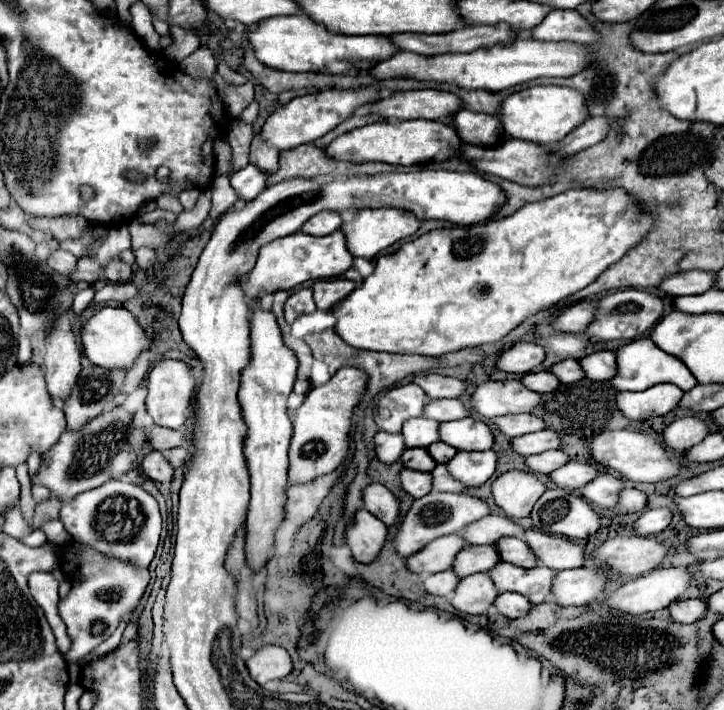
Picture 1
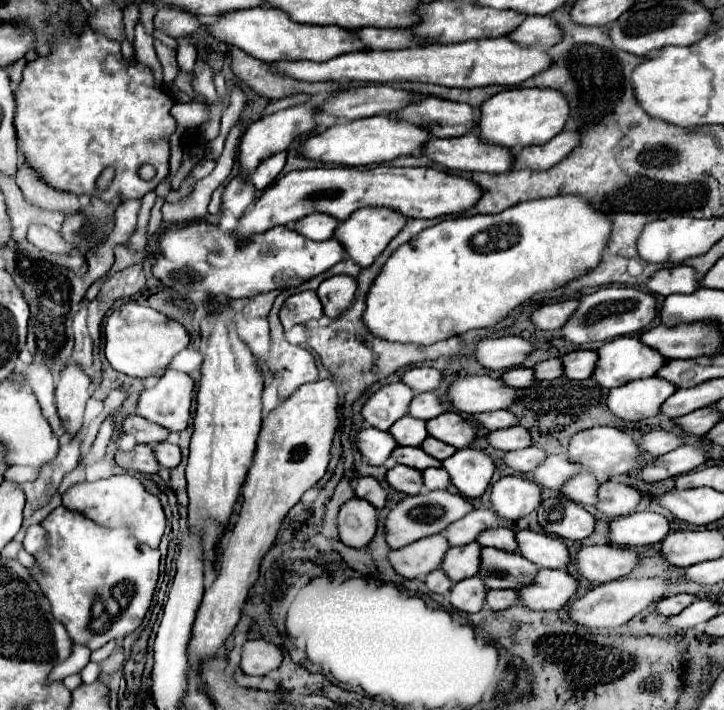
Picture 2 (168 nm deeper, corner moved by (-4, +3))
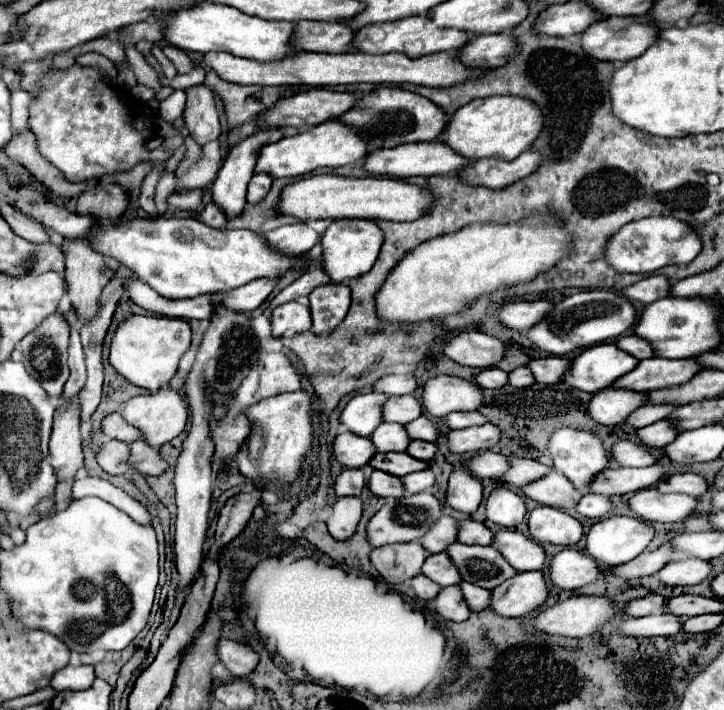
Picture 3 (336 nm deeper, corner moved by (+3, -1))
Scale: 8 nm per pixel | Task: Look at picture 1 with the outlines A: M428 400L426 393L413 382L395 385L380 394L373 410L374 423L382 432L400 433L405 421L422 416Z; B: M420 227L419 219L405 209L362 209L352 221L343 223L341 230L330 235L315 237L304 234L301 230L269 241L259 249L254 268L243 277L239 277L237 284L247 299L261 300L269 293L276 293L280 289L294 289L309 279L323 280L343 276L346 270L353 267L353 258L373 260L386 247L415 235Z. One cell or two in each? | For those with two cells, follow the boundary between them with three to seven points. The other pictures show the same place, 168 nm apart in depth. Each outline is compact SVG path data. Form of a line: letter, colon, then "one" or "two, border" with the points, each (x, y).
A: one
B: two, border (341, 229), (345, 247), (353, 257)

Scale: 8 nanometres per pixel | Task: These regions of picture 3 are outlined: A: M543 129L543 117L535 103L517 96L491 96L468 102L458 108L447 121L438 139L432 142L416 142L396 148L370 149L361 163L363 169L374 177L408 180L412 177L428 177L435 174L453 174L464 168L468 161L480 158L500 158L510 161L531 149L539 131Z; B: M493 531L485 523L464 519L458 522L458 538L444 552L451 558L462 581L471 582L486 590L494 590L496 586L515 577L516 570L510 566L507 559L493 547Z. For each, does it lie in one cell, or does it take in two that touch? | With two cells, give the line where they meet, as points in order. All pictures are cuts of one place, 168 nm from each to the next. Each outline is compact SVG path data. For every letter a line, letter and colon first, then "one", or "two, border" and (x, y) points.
A: two, border (437, 139), (446, 143), (467, 161)
B: two, border (456, 541), (474, 543), (492, 545)

